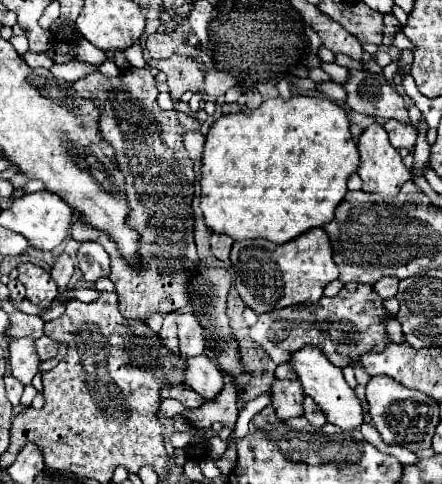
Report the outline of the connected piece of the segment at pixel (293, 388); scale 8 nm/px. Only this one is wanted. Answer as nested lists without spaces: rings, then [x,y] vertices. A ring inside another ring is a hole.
[[[276,379],[272,385],[272,405],[276,409],[276,415],[280,419],[292,419],[300,417],[304,407],[304,389],[300,387],[300,381],[280,381]]]

